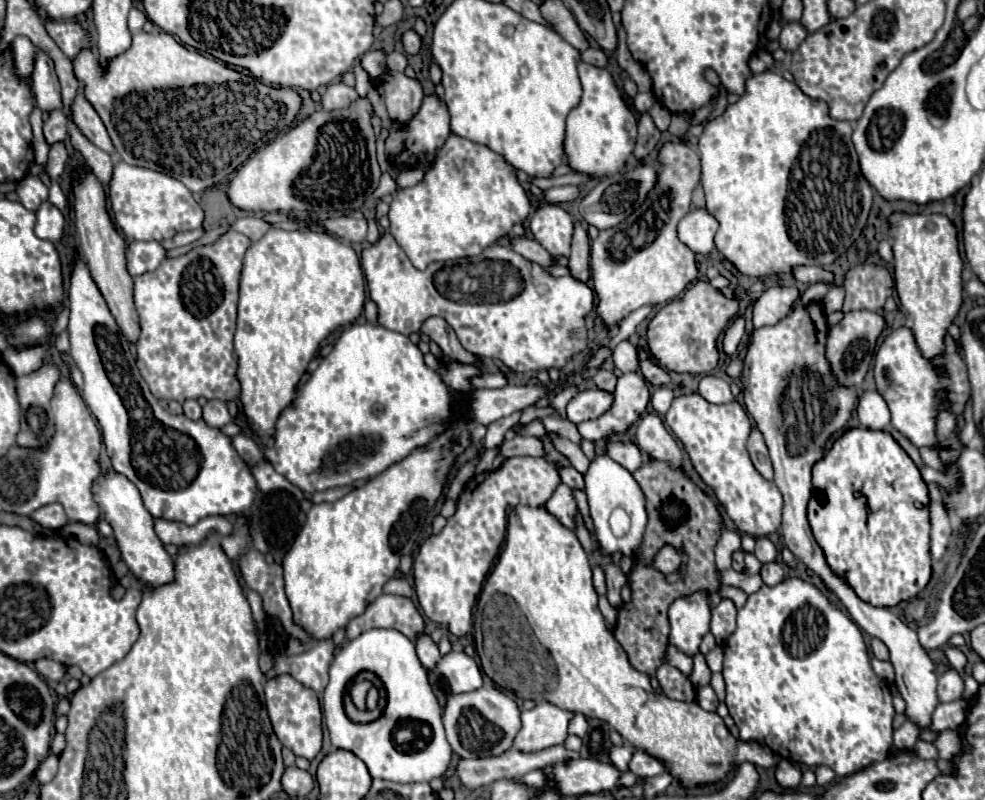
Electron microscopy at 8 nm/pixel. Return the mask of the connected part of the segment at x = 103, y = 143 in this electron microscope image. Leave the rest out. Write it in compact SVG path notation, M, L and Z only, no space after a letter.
M78 91L74 105L72 105L72 113L74 113L74 121L80 127L80 131L102 151L106 153L114 153L114 145L108 137L108 131L102 123L102 119L98 117L98 113L92 109L92 105L84 99L82 91Z

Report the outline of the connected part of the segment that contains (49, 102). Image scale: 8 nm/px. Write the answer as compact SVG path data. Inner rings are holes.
M36 53L36 65L32 75L32 91L36 97L36 103L42 111L52 111L62 107L60 99L60 83L56 77L56 69L52 61L48 61L48 53Z

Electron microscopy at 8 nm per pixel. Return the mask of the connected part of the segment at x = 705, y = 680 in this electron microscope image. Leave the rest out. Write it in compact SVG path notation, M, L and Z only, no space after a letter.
M694 655L694 669L690 673L690 683L698 689L702 685L710 685L710 669L706 667L706 661L704 661L704 655Z

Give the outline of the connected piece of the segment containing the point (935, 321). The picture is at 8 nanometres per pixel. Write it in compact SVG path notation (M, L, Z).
M902 215L890 217L894 235L894 283L900 309L908 317L916 345L926 359L944 355L948 327L962 307L962 259L958 253L956 227L944 215Z

